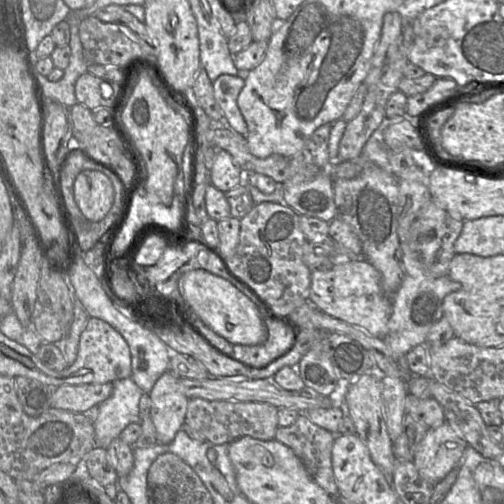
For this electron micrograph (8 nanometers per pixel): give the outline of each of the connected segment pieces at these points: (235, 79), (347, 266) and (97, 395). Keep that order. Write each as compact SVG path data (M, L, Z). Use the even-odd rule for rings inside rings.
M223 74L212 83L215 100L230 127L246 136L247 124L237 104L237 99L245 85L245 80L239 76Z
M353 257L326 270L313 270L309 303L335 318L365 328L374 336L384 337L389 331L391 300L383 293L380 273L367 259Z
M112 382L59 386L52 396L52 408L82 413L99 405L113 393Z

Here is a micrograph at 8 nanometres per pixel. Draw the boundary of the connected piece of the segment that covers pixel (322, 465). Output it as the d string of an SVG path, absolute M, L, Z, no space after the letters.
M300 412L292 425L278 426L274 438L293 450L313 480L331 497L338 495L332 469L335 435L311 422L305 412Z

